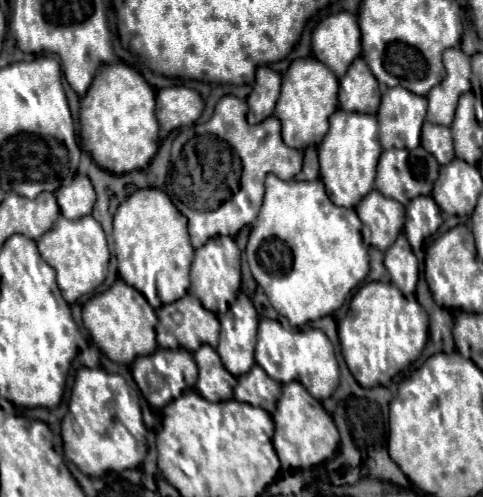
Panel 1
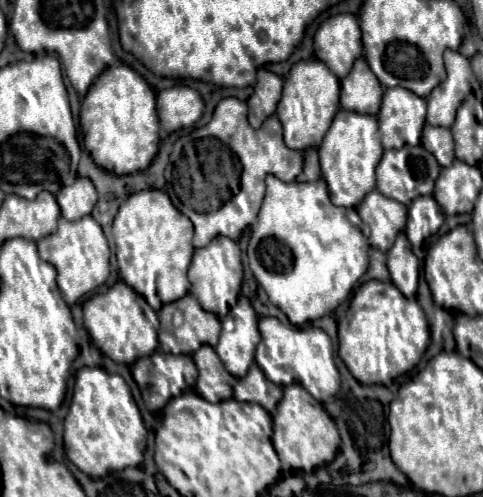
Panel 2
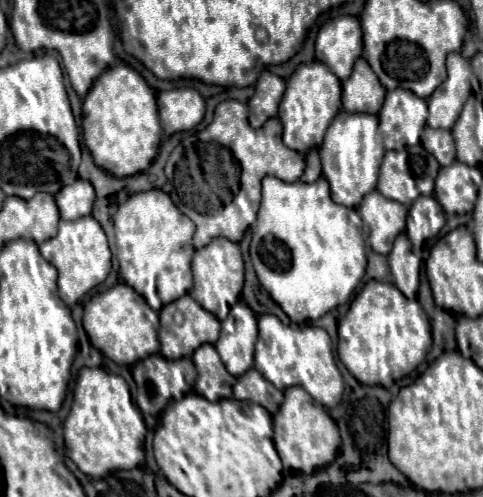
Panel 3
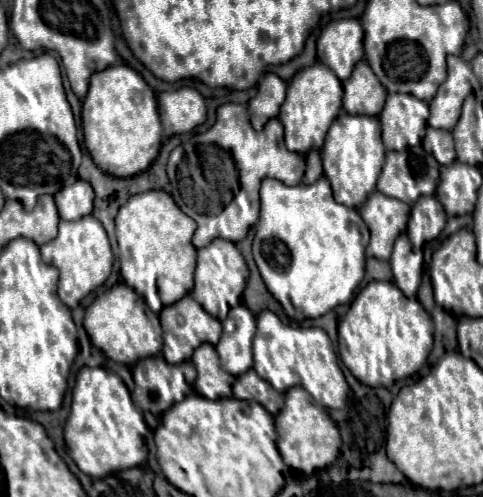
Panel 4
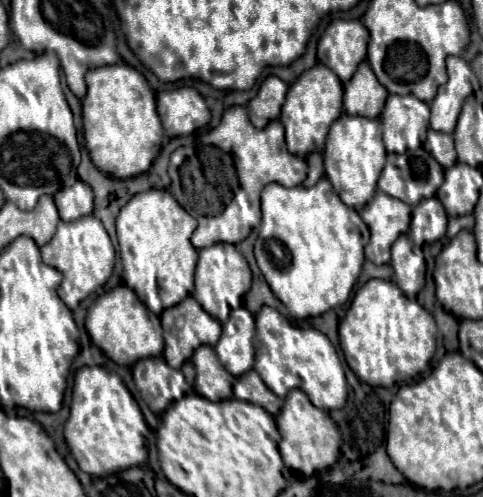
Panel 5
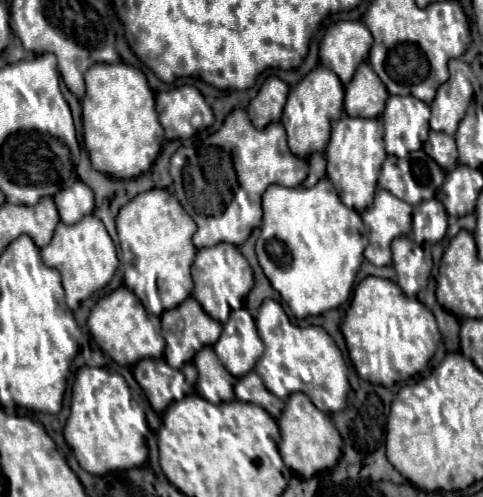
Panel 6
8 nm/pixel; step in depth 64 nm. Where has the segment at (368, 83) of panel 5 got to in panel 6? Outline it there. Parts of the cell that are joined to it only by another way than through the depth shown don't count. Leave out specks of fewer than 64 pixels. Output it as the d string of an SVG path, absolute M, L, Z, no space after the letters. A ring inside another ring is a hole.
M368 62L360 64L352 82L346 86L346 114L360 118L378 118L384 112L386 100L388 90L384 88L382 80L376 76L376 72L372 72Z

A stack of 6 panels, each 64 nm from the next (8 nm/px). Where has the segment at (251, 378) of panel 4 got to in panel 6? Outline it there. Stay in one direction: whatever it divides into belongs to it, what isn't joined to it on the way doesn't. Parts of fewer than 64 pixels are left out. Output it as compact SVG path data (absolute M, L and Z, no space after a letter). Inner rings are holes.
M248 372L246 376L239 378L235 384L234 392L237 400L257 404L264 408L268 414L272 414L274 418L280 418L284 402L264 388L264 384L256 372Z

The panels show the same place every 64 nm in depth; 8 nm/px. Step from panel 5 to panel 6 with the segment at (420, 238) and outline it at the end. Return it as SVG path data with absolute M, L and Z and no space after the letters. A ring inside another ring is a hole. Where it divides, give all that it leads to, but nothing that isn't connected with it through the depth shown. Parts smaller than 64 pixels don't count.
M424 200L414 208L414 240L418 244L436 244L444 238L448 214L440 200Z

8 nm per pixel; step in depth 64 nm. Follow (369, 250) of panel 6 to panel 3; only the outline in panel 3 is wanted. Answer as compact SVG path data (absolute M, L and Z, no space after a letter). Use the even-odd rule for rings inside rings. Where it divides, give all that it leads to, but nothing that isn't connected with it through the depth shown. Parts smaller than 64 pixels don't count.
M378 190L370 192L368 196L364 196L362 204L358 206L358 214L360 218L365 220L365 227L368 235L368 240L370 240L370 248L378 254L384 254L388 256L388 252L392 250L392 244L396 240L396 236L400 232L404 232L404 220L408 216L408 206L396 202L396 200L390 200L386 196L382 196Z

